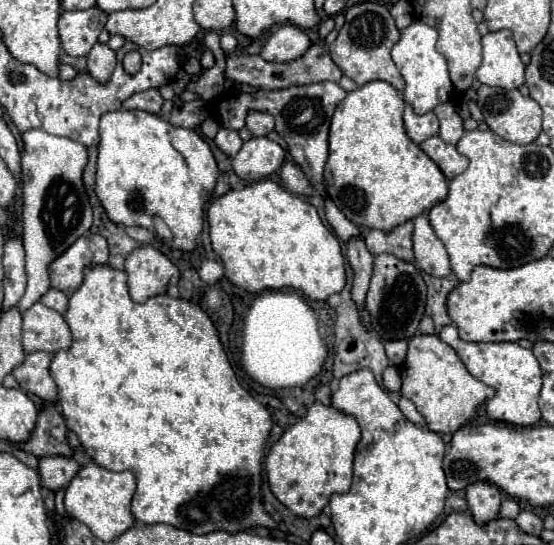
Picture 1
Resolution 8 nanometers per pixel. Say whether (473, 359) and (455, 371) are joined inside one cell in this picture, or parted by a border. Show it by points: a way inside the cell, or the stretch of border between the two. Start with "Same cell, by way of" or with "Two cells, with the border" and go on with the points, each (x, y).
Two cells, with the border (438, 333), (440, 339), (456, 351), (466, 369), (476, 379), (494, 389), (494, 396), (483, 404), (483, 408)

